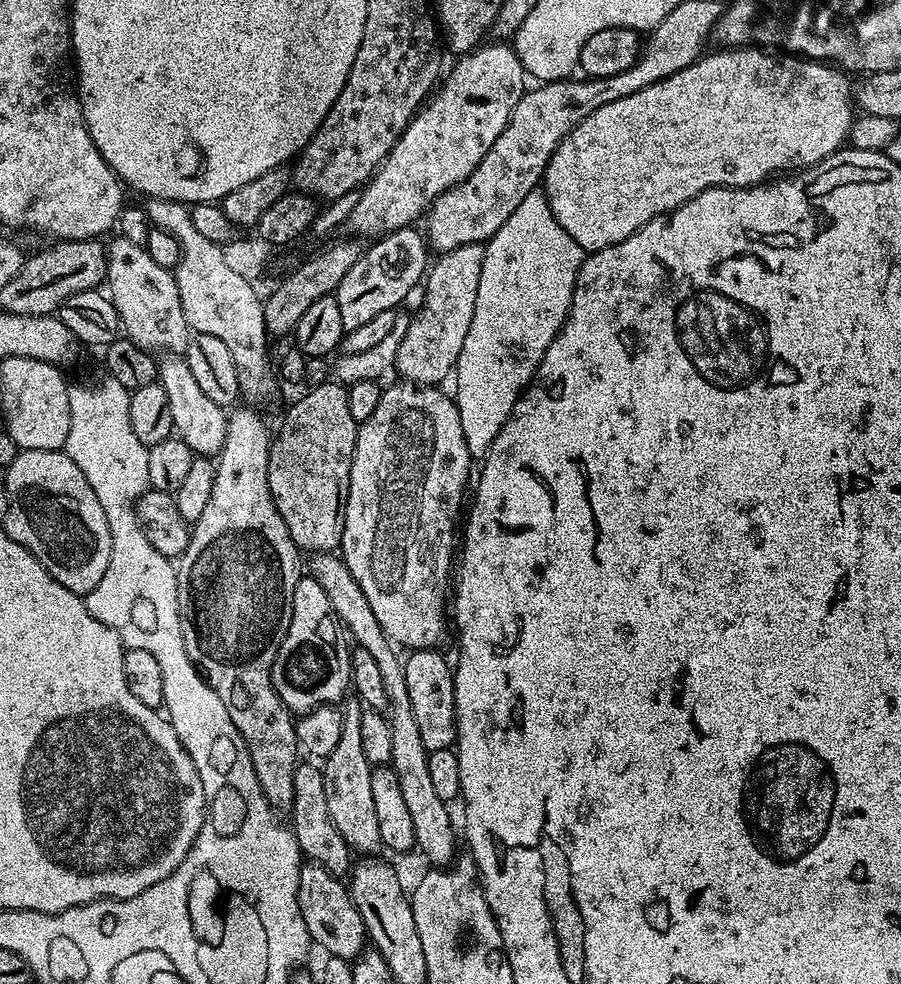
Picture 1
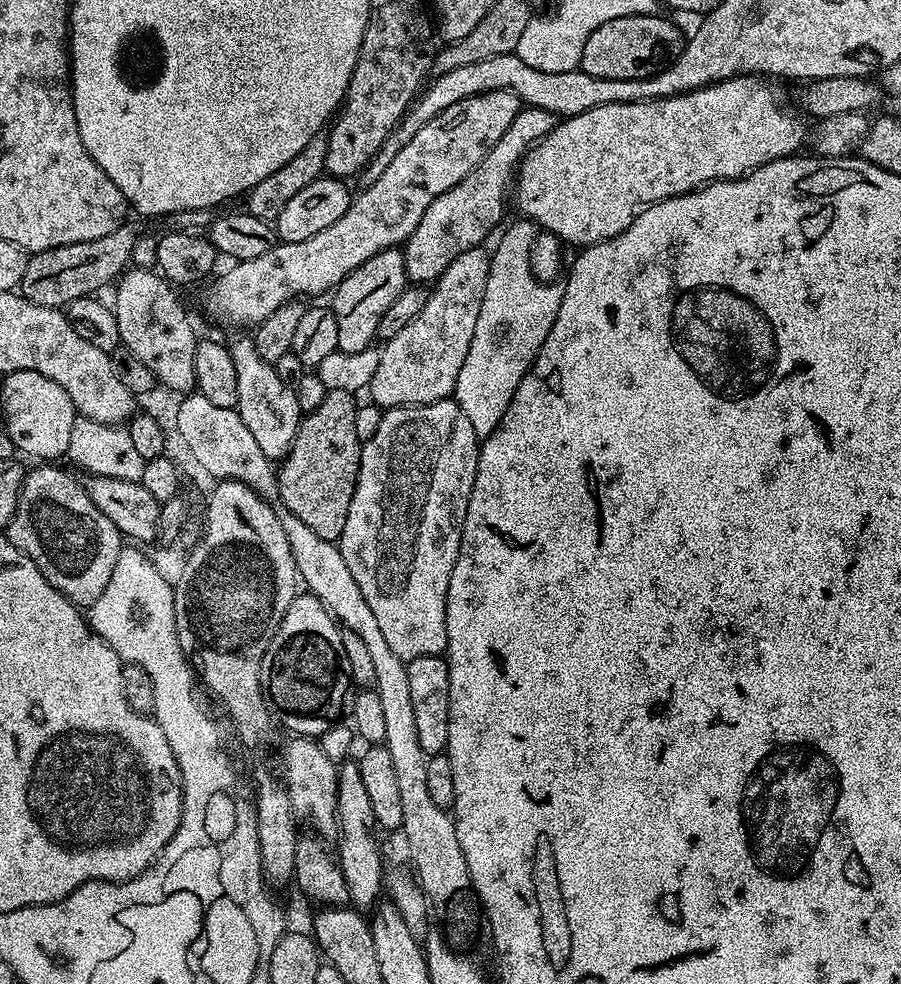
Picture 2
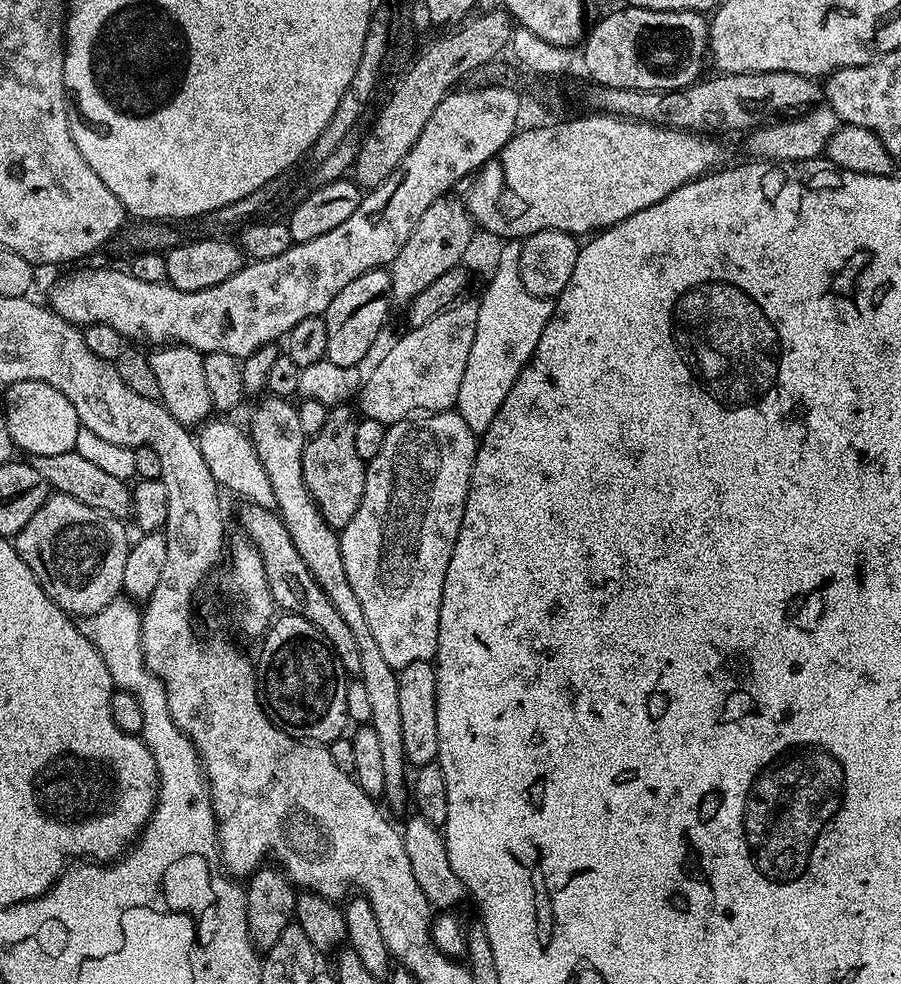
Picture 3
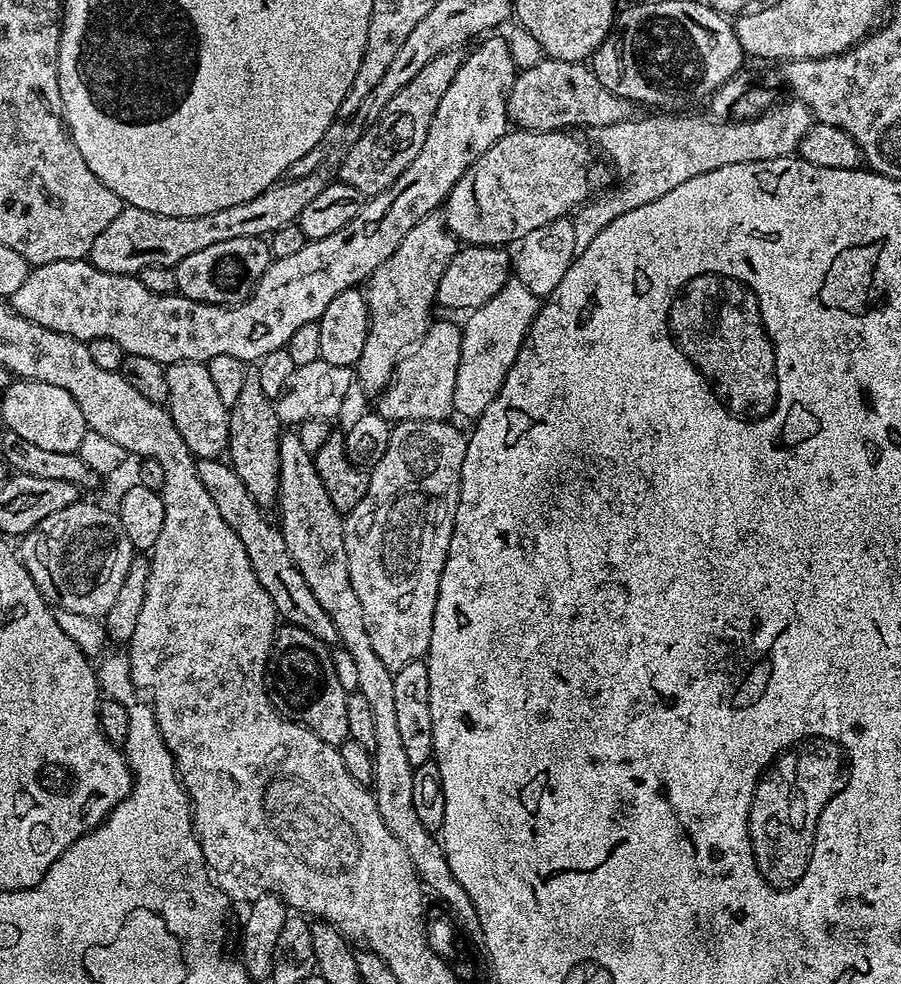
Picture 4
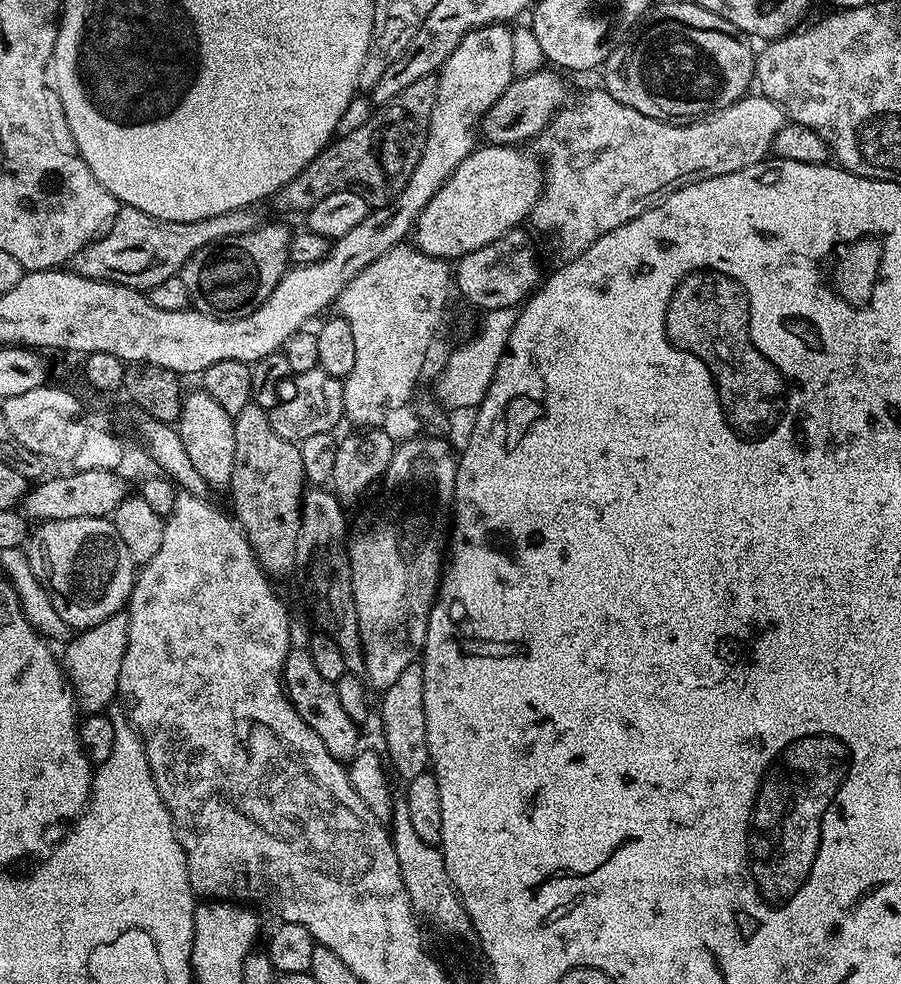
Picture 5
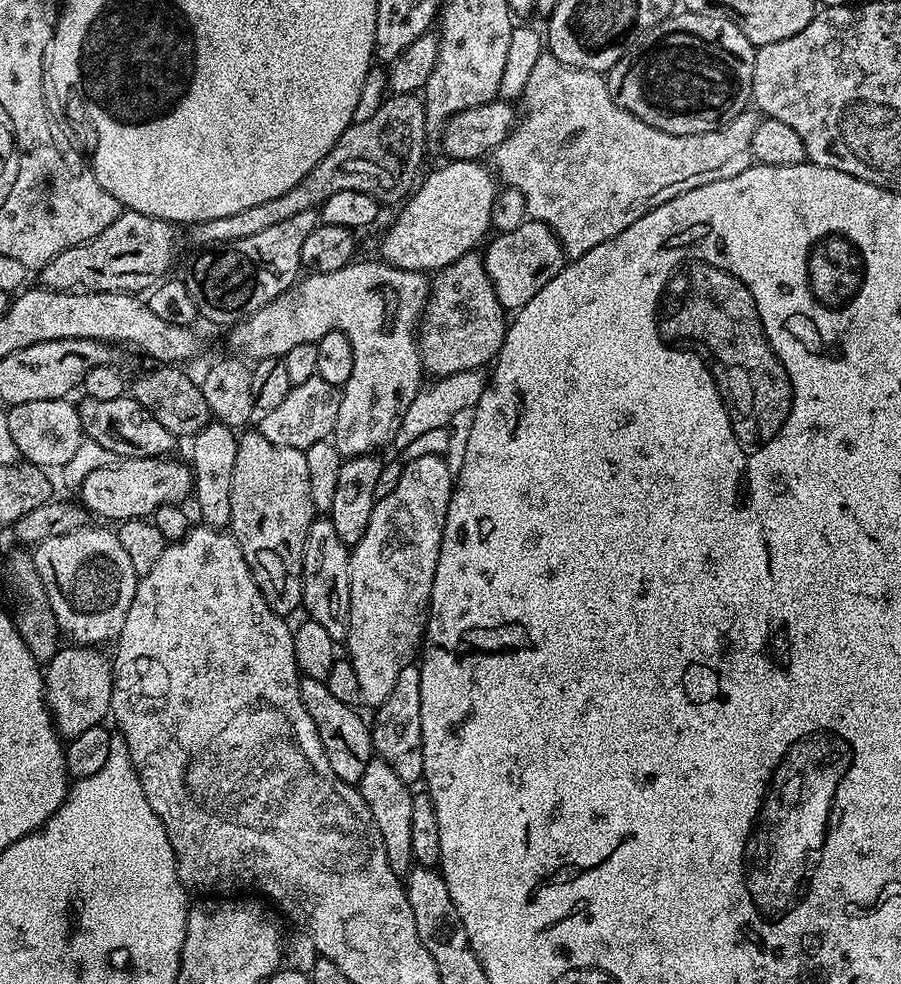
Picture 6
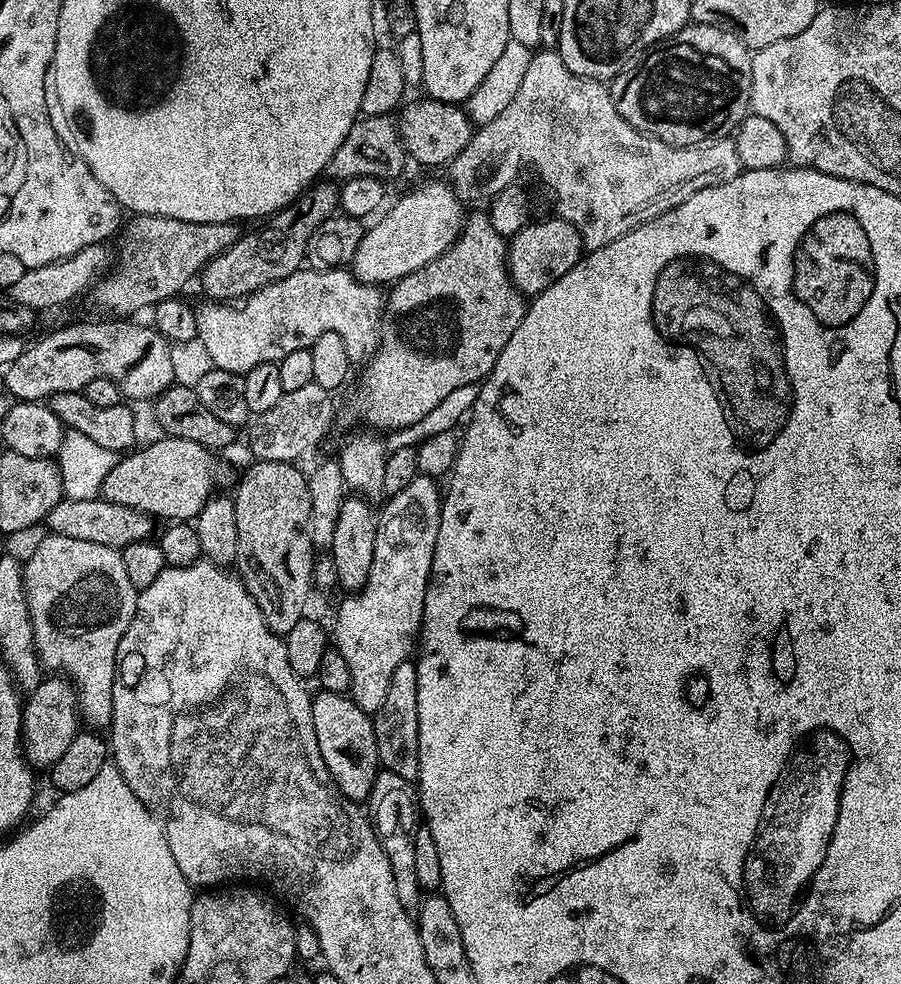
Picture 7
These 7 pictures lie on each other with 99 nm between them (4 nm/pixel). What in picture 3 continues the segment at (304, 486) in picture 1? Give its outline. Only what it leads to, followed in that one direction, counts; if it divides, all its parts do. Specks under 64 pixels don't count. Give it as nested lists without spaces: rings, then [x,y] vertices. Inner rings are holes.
[[[351,403],[329,407],[322,428],[307,437],[302,454],[302,478],[306,482],[306,490],[310,490],[322,518],[337,530],[342,530],[350,518],[358,514],[362,494],[366,490],[366,462],[358,458],[358,450],[354,447],[357,423],[358,416]]]

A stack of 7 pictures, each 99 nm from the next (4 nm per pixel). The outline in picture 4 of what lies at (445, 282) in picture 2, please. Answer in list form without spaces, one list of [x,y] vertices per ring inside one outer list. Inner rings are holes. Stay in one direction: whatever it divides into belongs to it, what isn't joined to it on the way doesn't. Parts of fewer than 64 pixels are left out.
[[[446,320],[435,321],[430,324],[426,335],[404,356],[388,381],[384,391],[377,397],[378,405],[376,411],[387,421],[393,421],[395,418],[404,415],[408,418],[417,418],[420,420],[448,420],[455,411],[453,406],[454,385],[457,378],[458,362],[461,361],[461,327],[452,324]]]

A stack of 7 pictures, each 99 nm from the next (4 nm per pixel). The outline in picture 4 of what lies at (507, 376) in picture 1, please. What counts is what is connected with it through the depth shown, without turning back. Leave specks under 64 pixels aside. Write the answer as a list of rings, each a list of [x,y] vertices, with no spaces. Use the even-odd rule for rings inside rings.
[[[510,278],[481,308],[467,313],[468,321],[462,324],[461,361],[458,362],[454,385],[453,406],[455,415],[478,418],[494,402],[518,350],[538,314],[541,297],[531,293],[518,279]]]

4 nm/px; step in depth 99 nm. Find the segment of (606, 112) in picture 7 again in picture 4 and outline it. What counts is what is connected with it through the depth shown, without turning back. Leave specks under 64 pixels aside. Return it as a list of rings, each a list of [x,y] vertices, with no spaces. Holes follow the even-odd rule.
[[[800,100],[789,101],[789,104],[773,104],[770,110],[753,120],[703,120],[700,116],[688,116],[692,114],[648,114],[652,116],[641,115],[599,129],[595,133],[596,140],[608,155],[620,181],[609,192],[601,191],[576,209],[571,220],[577,249],[590,246],[590,242],[594,242],[614,218],[626,214],[626,210],[638,210],[638,206],[646,206],[646,202],[670,194],[674,186],[682,186],[682,182],[706,174],[706,170],[793,155],[800,147],[802,134],[814,123],[814,117]]]

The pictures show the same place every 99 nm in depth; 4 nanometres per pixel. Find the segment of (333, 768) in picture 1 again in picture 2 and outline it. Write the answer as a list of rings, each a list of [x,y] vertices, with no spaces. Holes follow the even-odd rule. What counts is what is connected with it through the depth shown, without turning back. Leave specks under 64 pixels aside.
[[[344,762],[339,765],[336,774],[336,826],[338,837],[340,836],[338,863],[344,871],[351,907],[357,910],[368,907],[371,909],[381,899],[379,896],[380,892],[382,896],[386,875],[384,876],[384,866],[380,862],[380,844],[372,833],[374,821],[370,810],[370,797],[366,795],[362,783],[359,763]]]

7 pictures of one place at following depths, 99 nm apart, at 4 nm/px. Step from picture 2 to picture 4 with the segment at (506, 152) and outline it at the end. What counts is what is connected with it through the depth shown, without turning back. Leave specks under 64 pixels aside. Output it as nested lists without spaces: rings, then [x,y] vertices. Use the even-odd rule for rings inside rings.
[[[433,214],[425,220],[419,220],[414,230],[410,230],[410,234],[402,238],[402,246],[398,246],[398,250],[394,250],[394,254],[390,254],[390,258],[386,258],[386,262],[382,262],[382,266],[378,266],[378,270],[374,270],[374,274],[368,277],[366,281],[368,337],[362,350],[362,358],[354,365],[354,376],[359,387],[361,384],[366,391],[373,394],[383,392],[401,357],[426,335],[429,325],[434,320],[432,308],[437,307],[438,282],[442,274],[446,274],[446,266],[450,266],[450,258],[454,258],[457,250],[458,241],[445,224],[443,215]]]

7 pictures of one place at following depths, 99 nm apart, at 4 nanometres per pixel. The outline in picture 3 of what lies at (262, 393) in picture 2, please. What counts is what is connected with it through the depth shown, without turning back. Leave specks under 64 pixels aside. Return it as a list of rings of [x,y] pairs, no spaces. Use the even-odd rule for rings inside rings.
[[[268,394],[264,398],[265,400],[252,412],[252,428],[250,427],[252,445],[260,456],[262,466],[266,466],[266,478],[270,478],[270,486],[274,486],[275,511],[284,519],[286,530],[290,530],[290,542],[294,542],[298,554],[302,554],[302,562],[306,562],[314,582],[318,582],[326,598],[334,602],[334,610],[342,614],[342,619],[350,626],[354,638],[358,641],[358,650],[362,650],[362,670],[358,673],[358,678],[366,682],[372,711],[370,726],[382,742],[382,767],[386,773],[382,800],[385,805],[388,803],[392,808],[404,808],[410,804],[410,765],[404,757],[402,746],[397,669],[392,668],[390,662],[386,662],[386,658],[382,658],[382,650],[378,650],[374,634],[370,634],[370,626],[366,626],[366,614],[362,614],[362,602],[358,602],[358,594],[354,594],[354,586],[350,586],[346,578],[346,566],[342,562],[337,529],[328,525],[326,518],[322,518],[310,490],[306,490],[306,482],[302,478],[302,454],[306,435],[298,420],[297,405],[291,399],[282,396]]]

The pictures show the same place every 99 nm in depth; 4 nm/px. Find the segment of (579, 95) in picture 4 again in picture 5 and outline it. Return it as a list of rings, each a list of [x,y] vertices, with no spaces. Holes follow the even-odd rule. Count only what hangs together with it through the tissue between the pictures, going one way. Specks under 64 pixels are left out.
[[[541,66],[536,72],[513,78],[510,86],[506,86],[502,98],[498,98],[498,102],[494,102],[492,109],[484,115],[483,139],[490,144],[513,146],[523,145],[523,140],[535,141],[540,131],[555,118],[556,113],[569,103],[568,84],[559,75],[563,76],[551,67]]]

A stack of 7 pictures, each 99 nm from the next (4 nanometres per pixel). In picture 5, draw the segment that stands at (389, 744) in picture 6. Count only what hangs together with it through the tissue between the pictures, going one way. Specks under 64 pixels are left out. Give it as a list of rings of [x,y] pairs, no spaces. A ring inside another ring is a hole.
[[[417,662],[406,666],[394,686],[383,689],[380,700],[380,728],[384,731],[387,761],[404,782],[429,771],[428,743],[426,742],[426,706],[424,705],[424,666]]]

